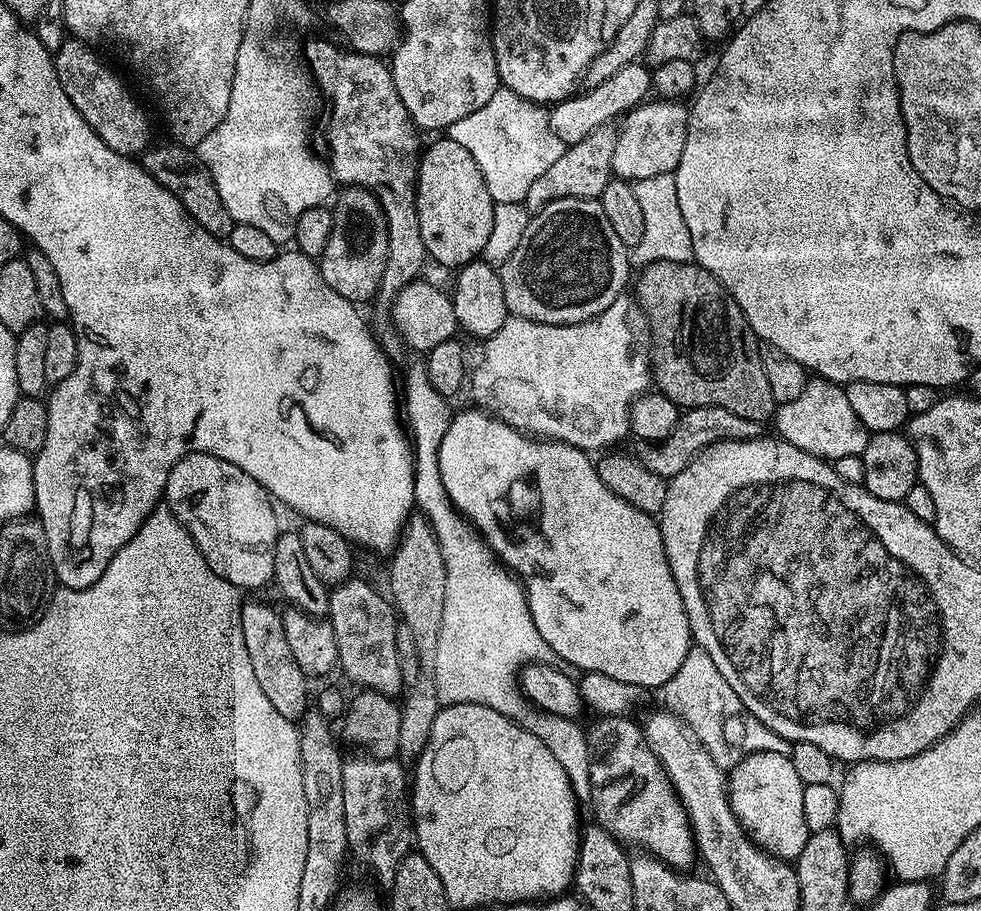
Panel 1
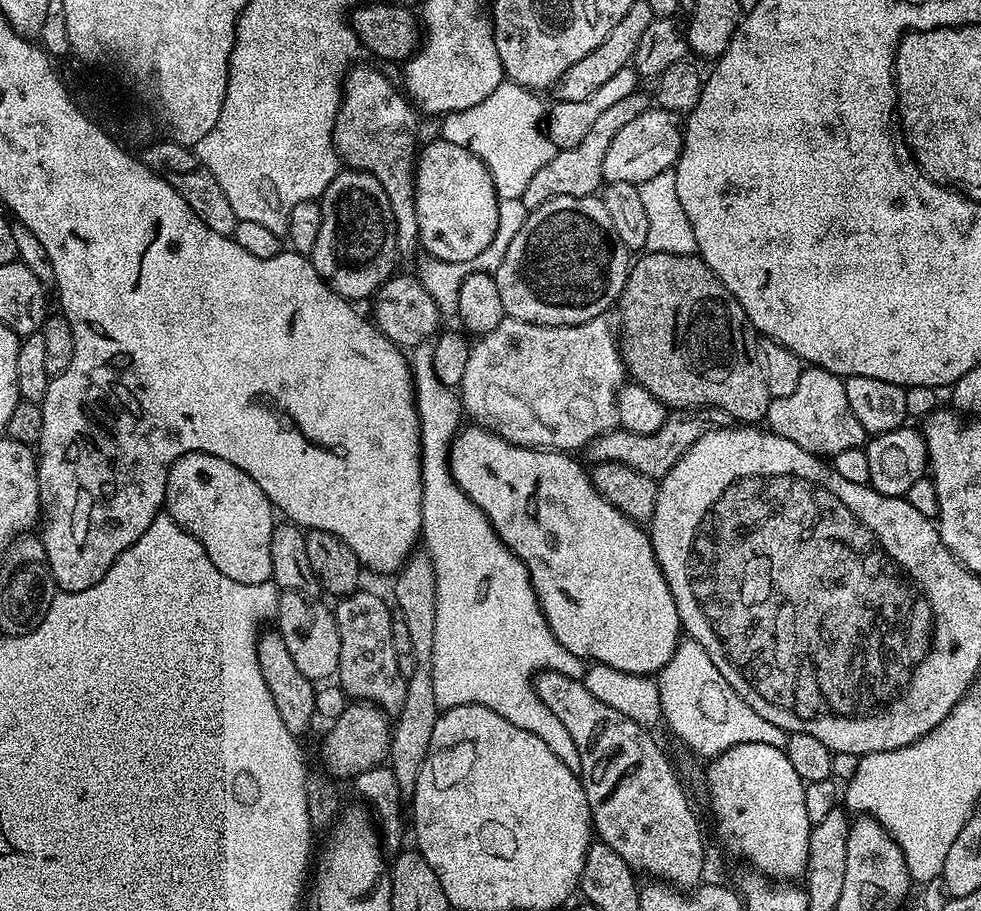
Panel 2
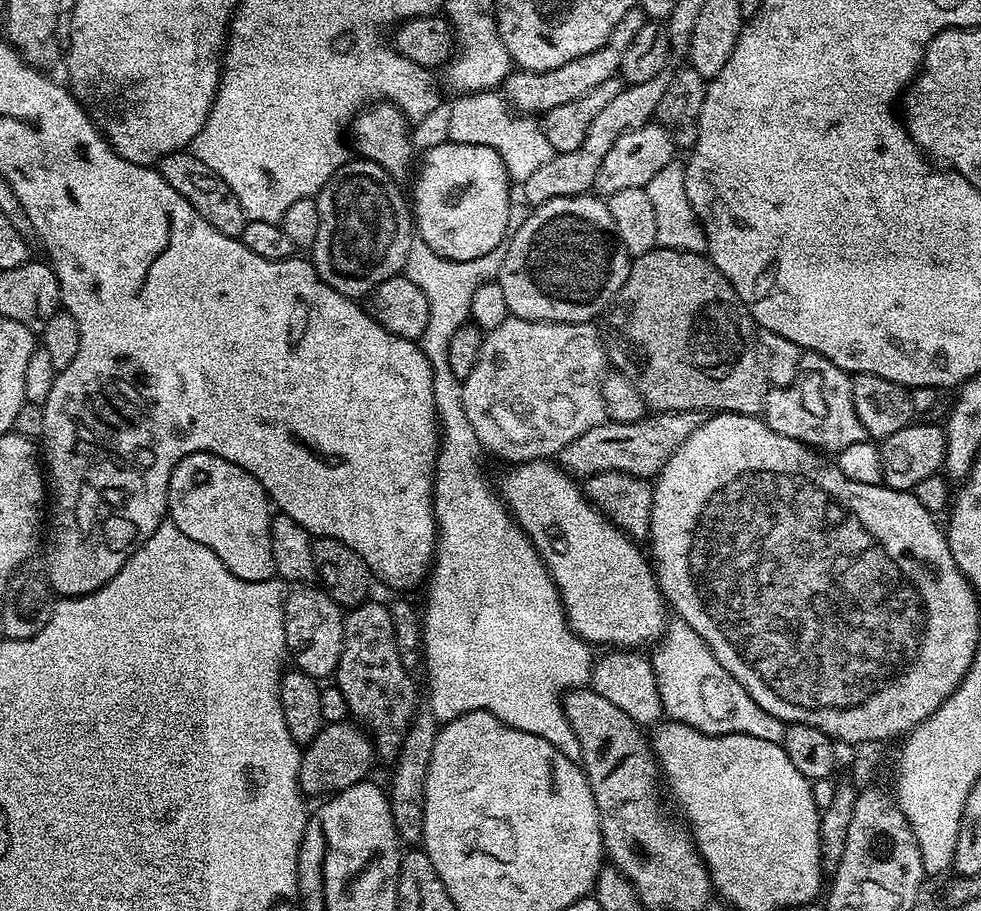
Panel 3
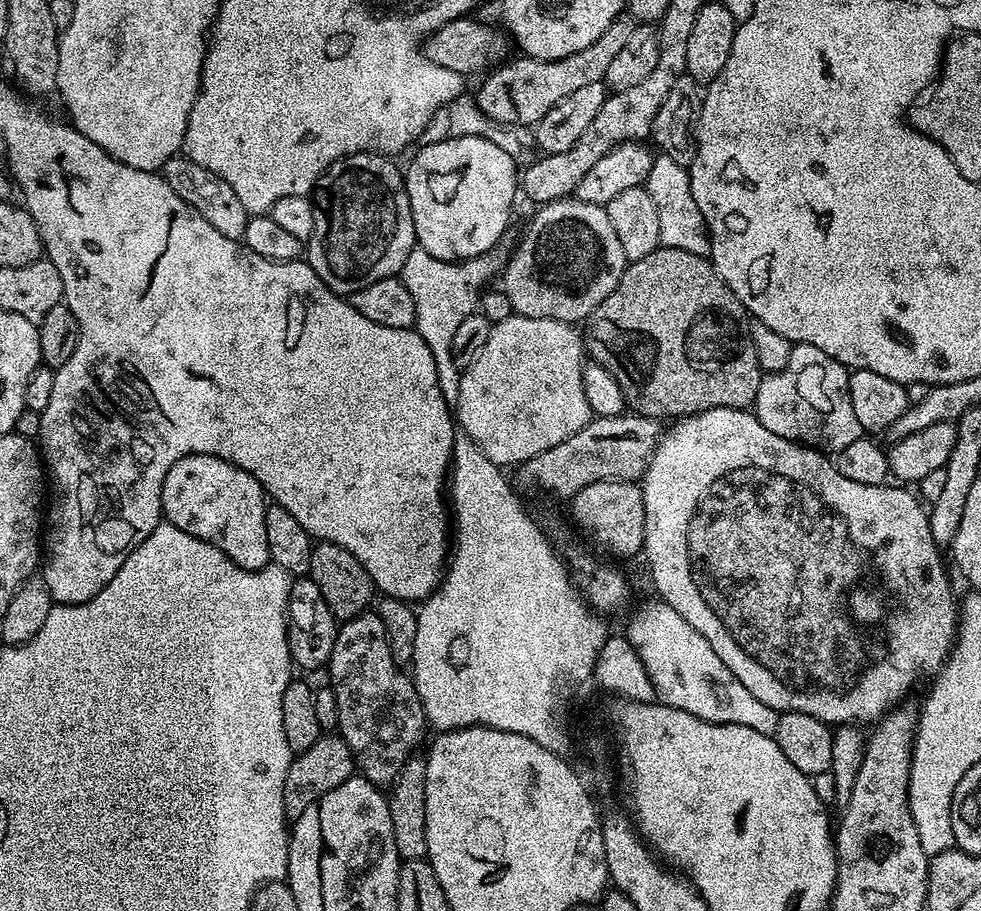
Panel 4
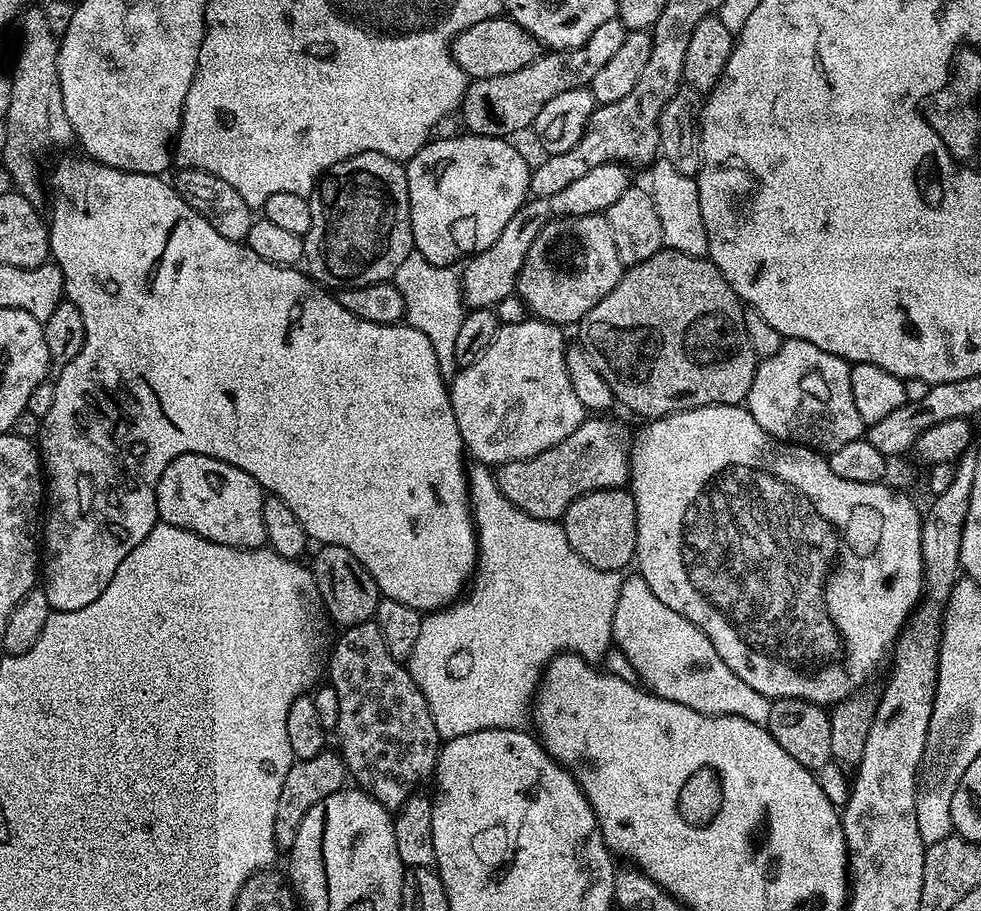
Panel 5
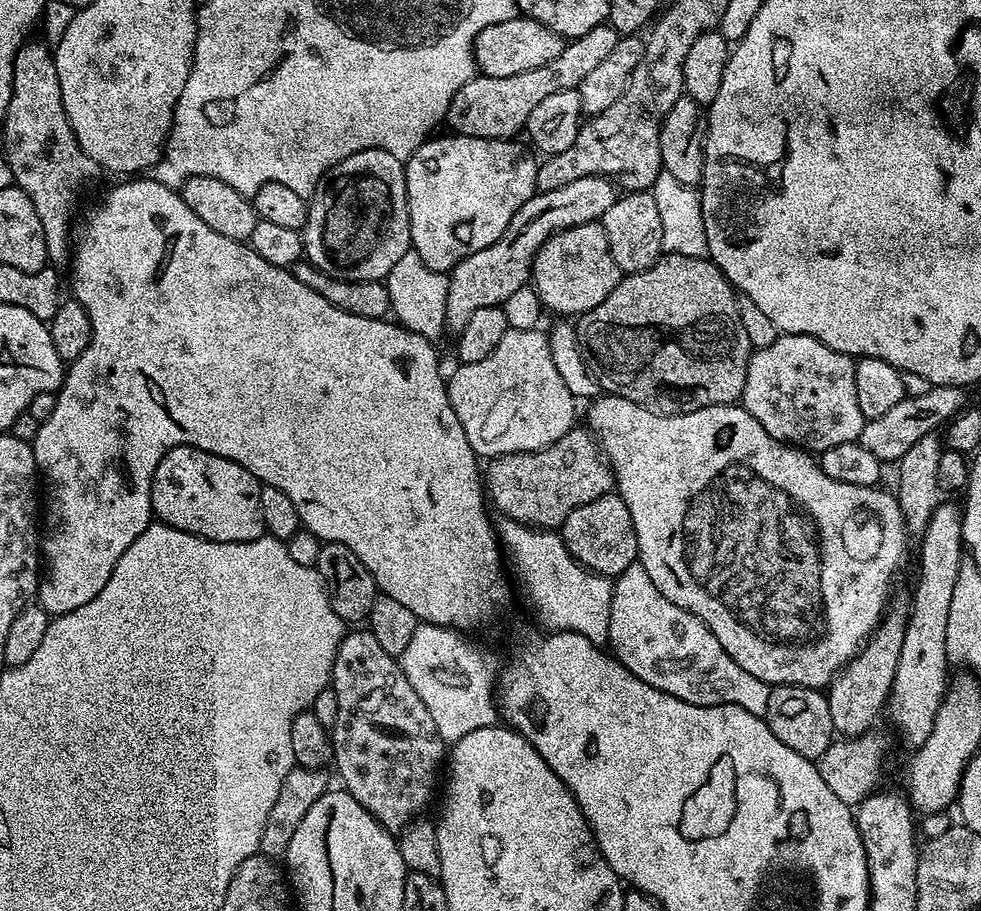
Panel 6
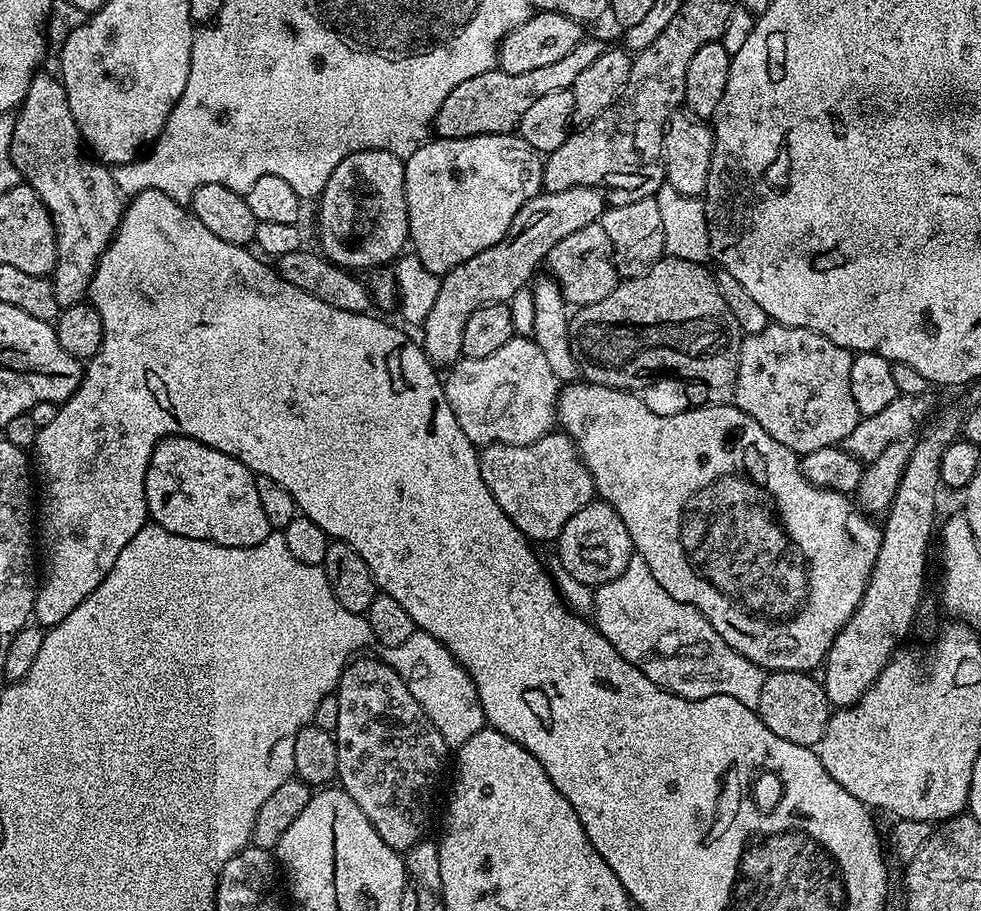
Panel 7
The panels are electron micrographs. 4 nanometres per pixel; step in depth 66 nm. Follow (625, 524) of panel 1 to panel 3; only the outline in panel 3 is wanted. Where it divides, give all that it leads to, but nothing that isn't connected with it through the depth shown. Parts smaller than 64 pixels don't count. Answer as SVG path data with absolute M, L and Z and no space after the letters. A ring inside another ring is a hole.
M547 459L529 460L509 469L500 480L498 495L548 567L548 573L556 583L568 627L589 646L610 644L606 646L616 650L640 650L643 644L655 645L666 627L666 601L660 585L656 583L656 574L649 557L636 549L639 548L637 541L621 528L616 528L599 508L588 501L581 485L555 463Z

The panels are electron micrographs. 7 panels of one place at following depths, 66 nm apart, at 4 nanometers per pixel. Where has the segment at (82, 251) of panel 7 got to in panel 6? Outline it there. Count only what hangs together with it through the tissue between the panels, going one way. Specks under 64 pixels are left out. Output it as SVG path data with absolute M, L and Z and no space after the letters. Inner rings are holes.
M25 43L12 64L12 97L2 118L2 156L8 161L15 187L28 195L30 202L34 202L34 210L38 210L38 218L42 218L49 261L63 270L69 267L74 252L72 207L76 204L76 191L102 176L102 169L94 158L84 153L82 146L78 146L70 118L66 118L53 49L49 45L47 48L44 44L32 43Z

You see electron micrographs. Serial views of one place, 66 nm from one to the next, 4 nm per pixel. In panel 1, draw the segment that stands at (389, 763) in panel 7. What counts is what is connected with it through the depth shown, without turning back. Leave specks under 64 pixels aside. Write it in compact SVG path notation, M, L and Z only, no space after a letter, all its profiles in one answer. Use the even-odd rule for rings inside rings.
M349 578L342 584L331 589L328 598L327 619L331 621L334 638L337 640L337 658L339 671L344 671L344 676L352 684L357 684L357 689L366 692L377 692L383 696L393 698L401 695L405 687L402 670L398 670L398 650L394 650L394 634L398 623L398 613L387 599L384 600L364 580Z

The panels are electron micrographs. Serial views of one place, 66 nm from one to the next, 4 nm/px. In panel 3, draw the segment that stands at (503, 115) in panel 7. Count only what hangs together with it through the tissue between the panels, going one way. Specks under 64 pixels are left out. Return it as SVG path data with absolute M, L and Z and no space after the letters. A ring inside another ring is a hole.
M639 6L626 10L626 14L622 14L622 22L614 26L610 38L605 44L598 46L598 50L590 50L590 54L582 54L582 58L574 58L574 62L565 62L563 66L558 66L554 70L509 72L502 85L503 97L520 114L543 114L554 110L554 106L574 102L574 98L588 94L590 90L594 90L594 86L602 86L602 82L613 79L619 73L622 54L626 54L626 46L634 42L638 30L642 30L645 22L645 14Z

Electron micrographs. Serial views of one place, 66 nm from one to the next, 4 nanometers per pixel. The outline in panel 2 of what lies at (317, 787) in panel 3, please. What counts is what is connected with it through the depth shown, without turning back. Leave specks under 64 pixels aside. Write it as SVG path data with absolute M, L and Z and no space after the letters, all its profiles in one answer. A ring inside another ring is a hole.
M367 702L349 703L342 718L331 721L328 733L324 736L324 745L320 756L324 759L324 768L329 777L337 781L351 781L366 770L381 767L389 759L390 720L379 708Z

